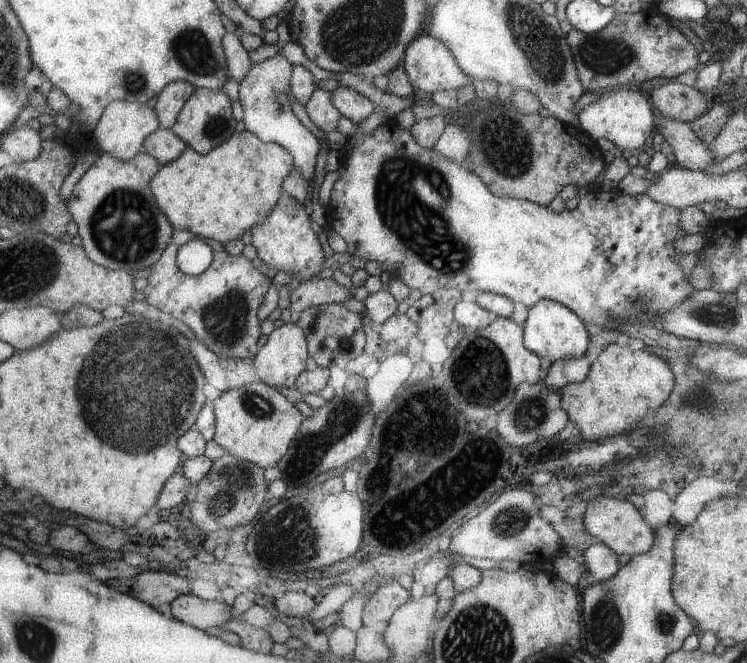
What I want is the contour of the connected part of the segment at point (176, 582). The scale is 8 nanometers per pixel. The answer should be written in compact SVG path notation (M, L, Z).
M163 570L146 571L136 574L128 593L155 608L159 604L170 604L180 594L191 593L187 582L187 578Z

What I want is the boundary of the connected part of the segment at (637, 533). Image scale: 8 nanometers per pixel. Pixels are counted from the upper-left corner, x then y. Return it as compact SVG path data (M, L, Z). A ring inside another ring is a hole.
M598 496L587 502L588 505L583 515L583 528L597 538L598 543L611 548L617 555L642 554L649 551L653 545L653 534L648 522L643 522L637 514L633 504L625 500L613 499L612 497Z

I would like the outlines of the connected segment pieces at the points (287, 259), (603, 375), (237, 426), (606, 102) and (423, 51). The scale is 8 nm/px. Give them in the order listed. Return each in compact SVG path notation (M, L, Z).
M285 194L273 206L263 222L253 224L251 230L251 245L255 248L256 263L262 269L273 269L285 272L288 276L296 276L299 282L315 276L321 270L323 252L317 242L317 236L309 228L309 218L305 214L303 203L298 202L293 196Z
M607 344L593 363L584 380L569 382L560 389L561 409L578 428L585 440L597 440L619 434L621 426L633 424L649 408L657 408L669 396L674 377L659 356L645 350L631 350L629 346Z
M255 380L239 388L224 391L212 402L214 407L213 440L226 452L240 460L257 464L259 468L275 466L296 439L301 425L301 414L287 402L275 387L269 388L263 381Z
M625 87L607 90L607 93L601 94L595 103L591 103L576 114L579 129L587 133L589 137L595 140L607 139L613 143L614 147L630 150L632 153L639 151L639 146L646 142L645 138L649 136L653 128L653 112L649 102L639 92L627 90Z
M417 35L405 48L404 59L402 60L402 69L405 71L411 86L415 90L422 90L427 98L435 91L446 91L459 87L470 87L472 78L468 77L455 62L454 56L450 50L440 43L438 38L431 35Z

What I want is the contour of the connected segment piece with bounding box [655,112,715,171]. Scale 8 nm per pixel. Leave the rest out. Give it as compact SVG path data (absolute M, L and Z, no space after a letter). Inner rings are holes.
M657 112L657 134L665 139L679 168L691 171L703 171L713 164L713 156L707 146L693 134L690 124L672 120Z

